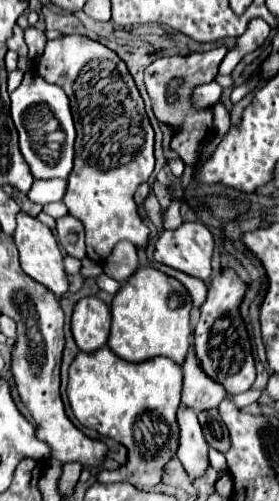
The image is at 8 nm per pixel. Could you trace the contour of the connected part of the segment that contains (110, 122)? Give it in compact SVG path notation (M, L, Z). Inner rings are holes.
M70 34L48 40L44 54L36 60L36 72L46 82L60 84L70 98L76 144L74 168L68 176L63 202L86 228L88 258L94 262L106 260L122 240L148 250L150 230L142 224L134 192L150 178L154 168L154 130L126 64L104 44Z

